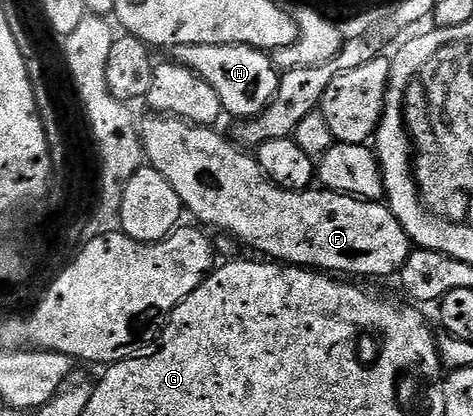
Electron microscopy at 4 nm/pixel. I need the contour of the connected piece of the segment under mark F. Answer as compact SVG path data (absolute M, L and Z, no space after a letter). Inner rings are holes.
M150 117L154 119L141 120L140 130L142 136L142 145L145 151L145 162L149 166L154 167L160 173L164 173L164 177L168 181L168 185L172 185L172 189L176 189L176 193L180 197L183 208L187 212L190 211L199 219L199 224L205 225L207 228L219 227L222 233L233 237L239 244L251 243L258 251L263 251L263 256L269 257L274 261L281 261L287 265L297 265L307 269L318 268L326 273L342 273L338 271L347 271L350 275L390 275L401 272L404 261L408 261L412 250L412 244L408 233L400 225L400 221L392 214L389 206L382 201L371 201L368 199L355 199L353 195L341 195L338 191L327 191L325 189L307 189L305 191L289 191L283 187L278 187L270 182L270 178L262 172L262 166L259 165L257 158L253 154L247 153L241 146L235 145L229 138L225 139L222 135L214 132L213 126L199 127L192 123L187 123L185 119L175 119L173 117Z

